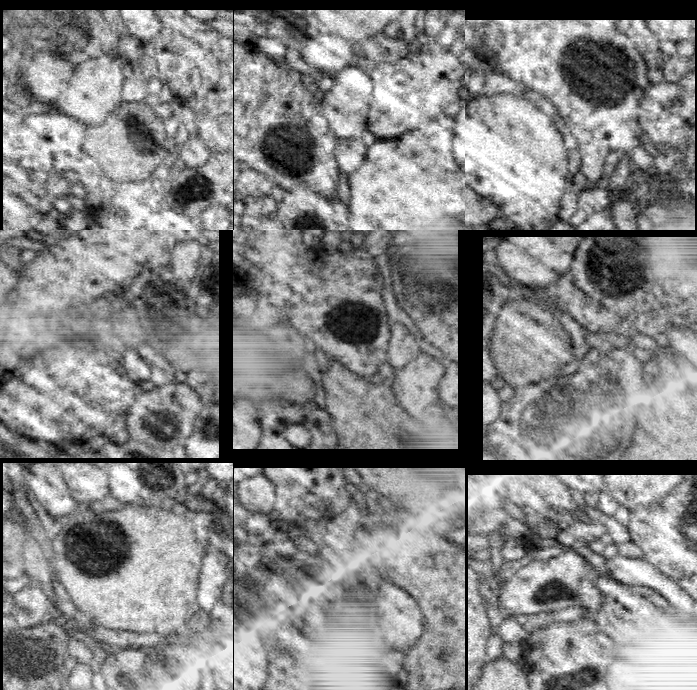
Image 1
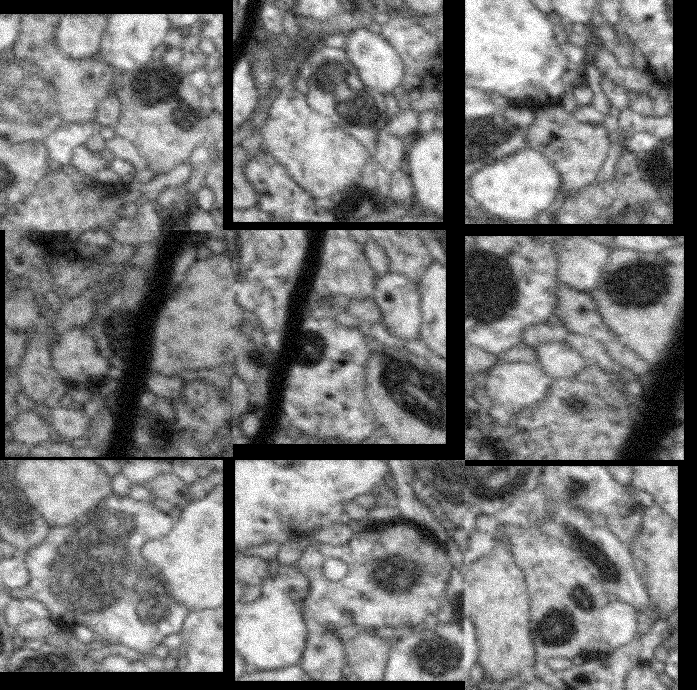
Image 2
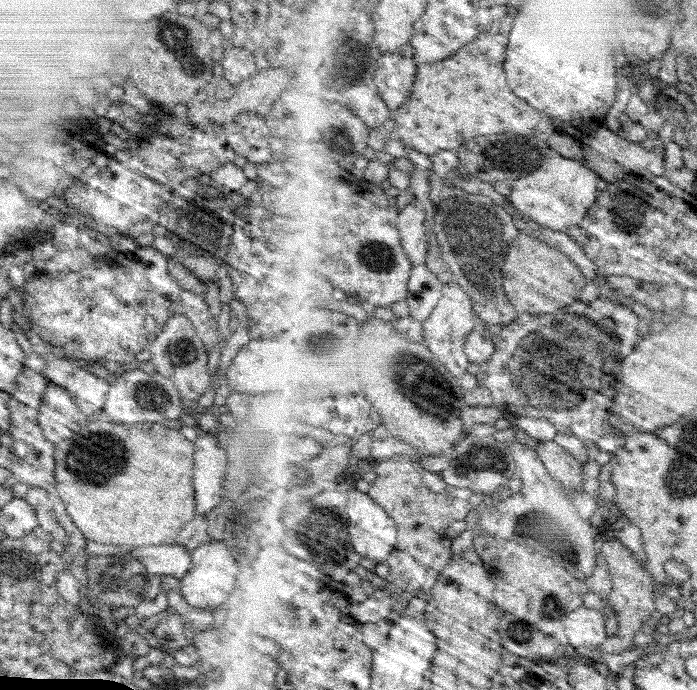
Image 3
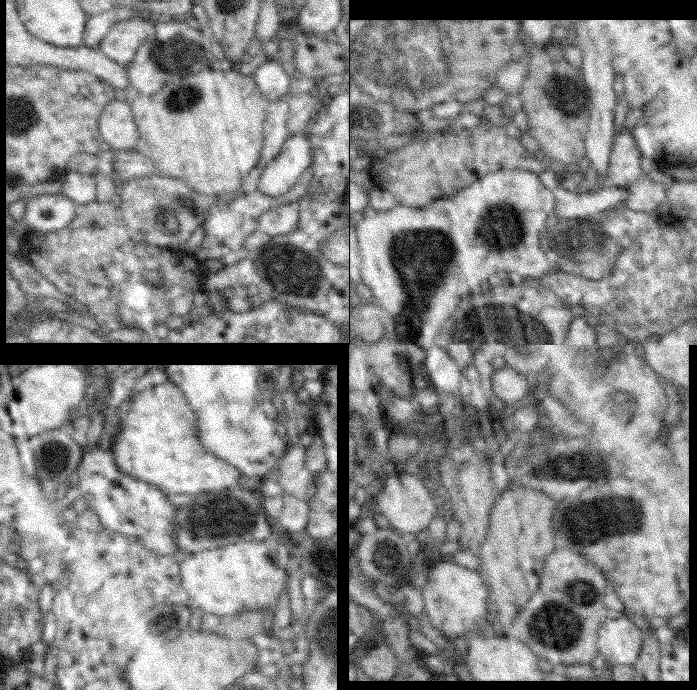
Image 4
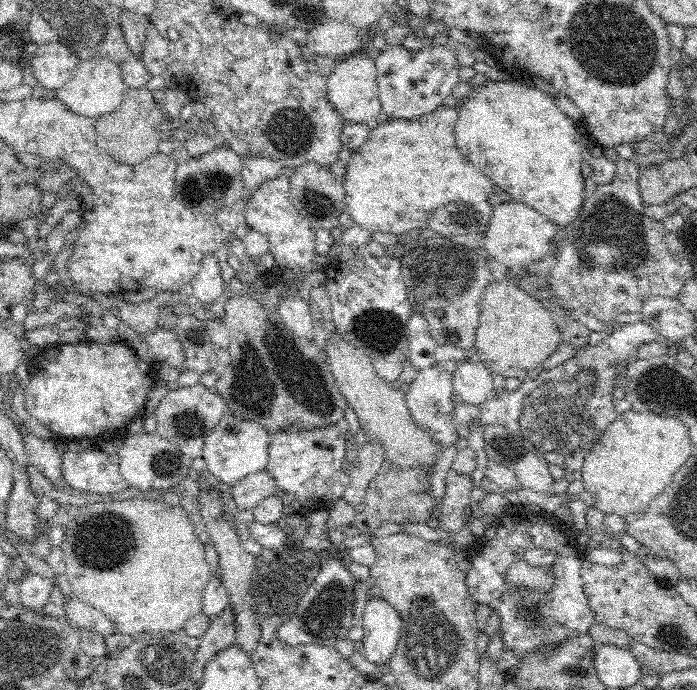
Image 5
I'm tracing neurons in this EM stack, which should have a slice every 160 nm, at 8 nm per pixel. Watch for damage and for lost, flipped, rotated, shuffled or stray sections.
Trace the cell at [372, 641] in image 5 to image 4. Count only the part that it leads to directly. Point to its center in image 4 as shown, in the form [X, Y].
[409, 509]

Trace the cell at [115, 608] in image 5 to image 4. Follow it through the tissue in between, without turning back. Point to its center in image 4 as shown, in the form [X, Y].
[208, 130]

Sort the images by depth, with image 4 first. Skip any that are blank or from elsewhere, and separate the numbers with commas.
4, 2, 3, 1, 5

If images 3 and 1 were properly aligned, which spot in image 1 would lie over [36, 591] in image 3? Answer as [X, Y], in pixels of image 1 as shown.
[56, 682]

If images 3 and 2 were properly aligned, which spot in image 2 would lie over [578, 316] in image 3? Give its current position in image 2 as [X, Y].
[105, 517]

